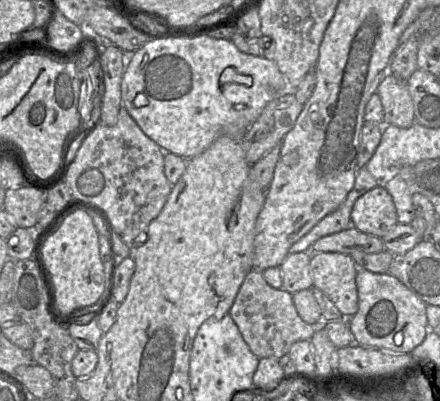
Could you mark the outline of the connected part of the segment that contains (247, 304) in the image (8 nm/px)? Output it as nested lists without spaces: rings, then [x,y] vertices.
[[[251,270],[245,277],[237,296],[228,313],[250,348],[251,352],[259,359],[277,358],[287,355],[290,347],[298,341],[310,341],[316,331],[316,327],[305,323],[297,313],[293,303],[292,294],[283,288],[275,289],[264,279],[259,270]]]

